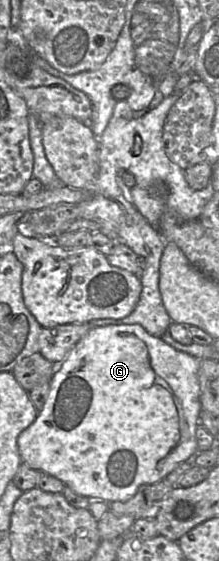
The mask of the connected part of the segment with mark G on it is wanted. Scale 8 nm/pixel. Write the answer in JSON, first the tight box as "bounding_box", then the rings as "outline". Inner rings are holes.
{"bounding_box":[17,324,201,503],"outline":[[[108,324],[92,327],[70,350],[66,358],[57,365],[51,378],[50,389],[42,409],[35,421],[20,433],[17,439],[18,450],[25,463],[33,470],[45,472],[68,486],[75,493],[93,501],[112,503],[131,499],[141,485],[154,484],[164,479],[179,463],[185,462],[192,454],[199,454],[196,441],[196,428],[201,412],[200,387],[198,380],[199,361],[194,356],[174,349],[160,337],[149,334],[139,324]]]}

